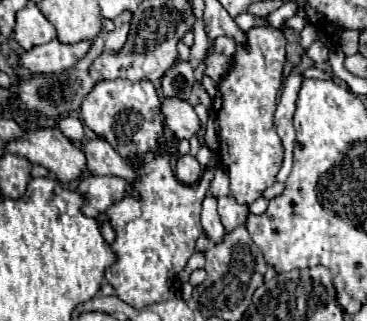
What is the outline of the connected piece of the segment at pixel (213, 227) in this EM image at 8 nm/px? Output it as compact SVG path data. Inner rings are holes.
M212 195L204 197L204 201L202 201L202 227L204 227L206 235L210 237L210 241L214 241L214 243L222 241L222 235L226 229L222 227L220 219L218 219L216 197L212 197Z

